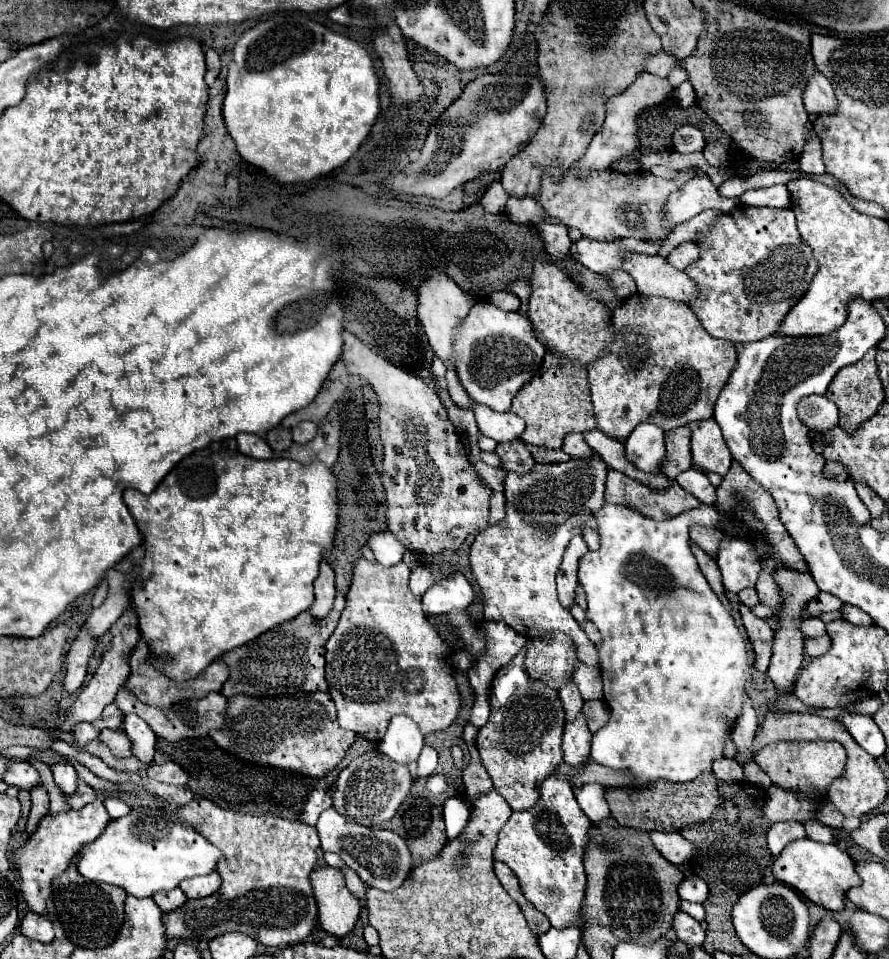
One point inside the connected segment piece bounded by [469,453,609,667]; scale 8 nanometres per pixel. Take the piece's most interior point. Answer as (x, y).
(515, 566)

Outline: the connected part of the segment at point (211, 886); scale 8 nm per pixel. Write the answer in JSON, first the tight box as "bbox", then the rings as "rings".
{"bbox":[179,871,221,899],"rings":[[[213,871],[209,875],[199,875],[199,877],[191,877],[191,879],[183,879],[179,883],[179,887],[183,889],[183,893],[189,899],[201,899],[201,897],[213,895],[221,887],[221,877],[219,877],[217,871]]]}

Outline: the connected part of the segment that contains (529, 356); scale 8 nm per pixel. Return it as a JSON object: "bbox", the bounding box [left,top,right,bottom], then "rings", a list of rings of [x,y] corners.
{"bbox":[455,303,543,411],"rings":[[[477,303],[455,329],[457,377],[473,399],[493,411],[509,411],[511,399],[537,371],[543,361],[543,345],[535,339],[531,321],[521,311],[503,311],[491,303]]]}

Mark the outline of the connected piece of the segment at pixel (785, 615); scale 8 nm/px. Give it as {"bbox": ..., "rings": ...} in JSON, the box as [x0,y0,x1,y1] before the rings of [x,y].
{"bbox":[767,567,819,693],"rings":[[[777,567],[773,571],[773,579],[775,583],[779,585],[781,589],[781,597],[783,597],[783,603],[777,611],[777,629],[775,629],[775,639],[773,639],[773,657],[771,657],[771,663],[769,663],[769,669],[767,669],[767,675],[773,679],[775,687],[779,689],[779,693],[789,693],[791,687],[793,687],[793,681],[795,677],[799,675],[799,669],[803,665],[803,633],[801,633],[801,613],[803,613],[803,607],[819,593],[819,587],[815,585],[813,577],[809,573],[801,573],[801,571],[795,571],[795,569],[789,569],[789,567]]]}

